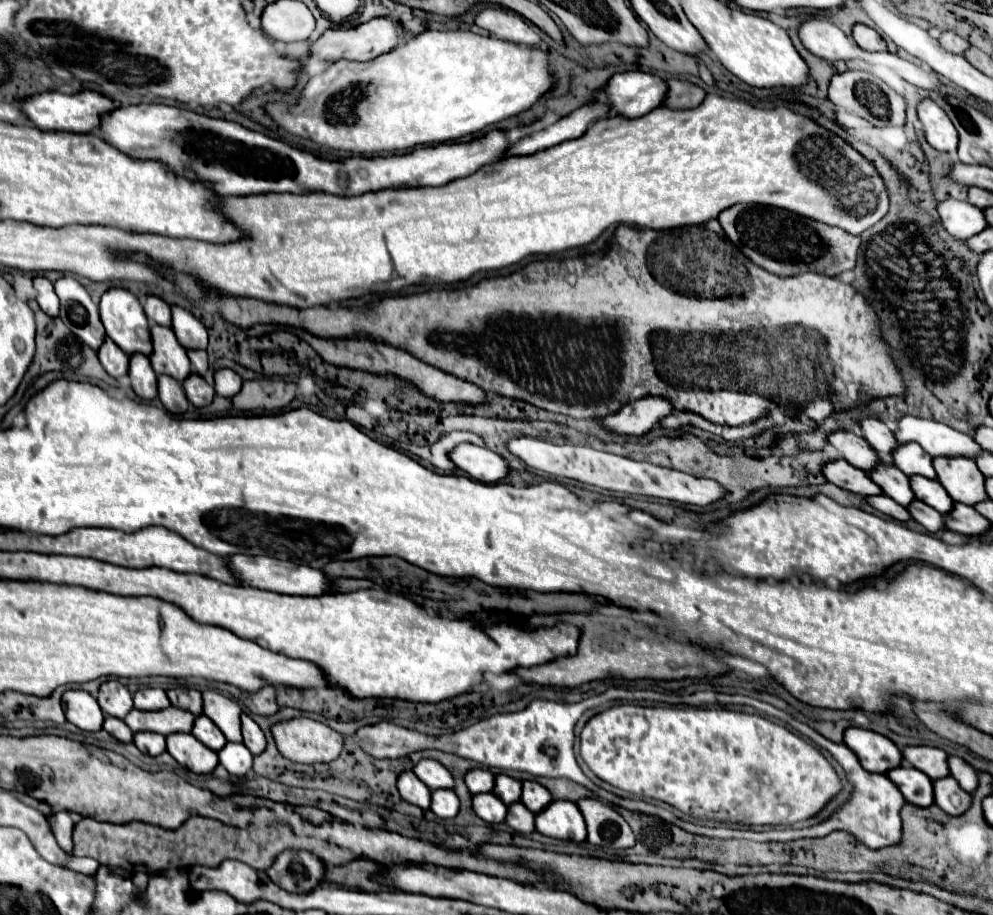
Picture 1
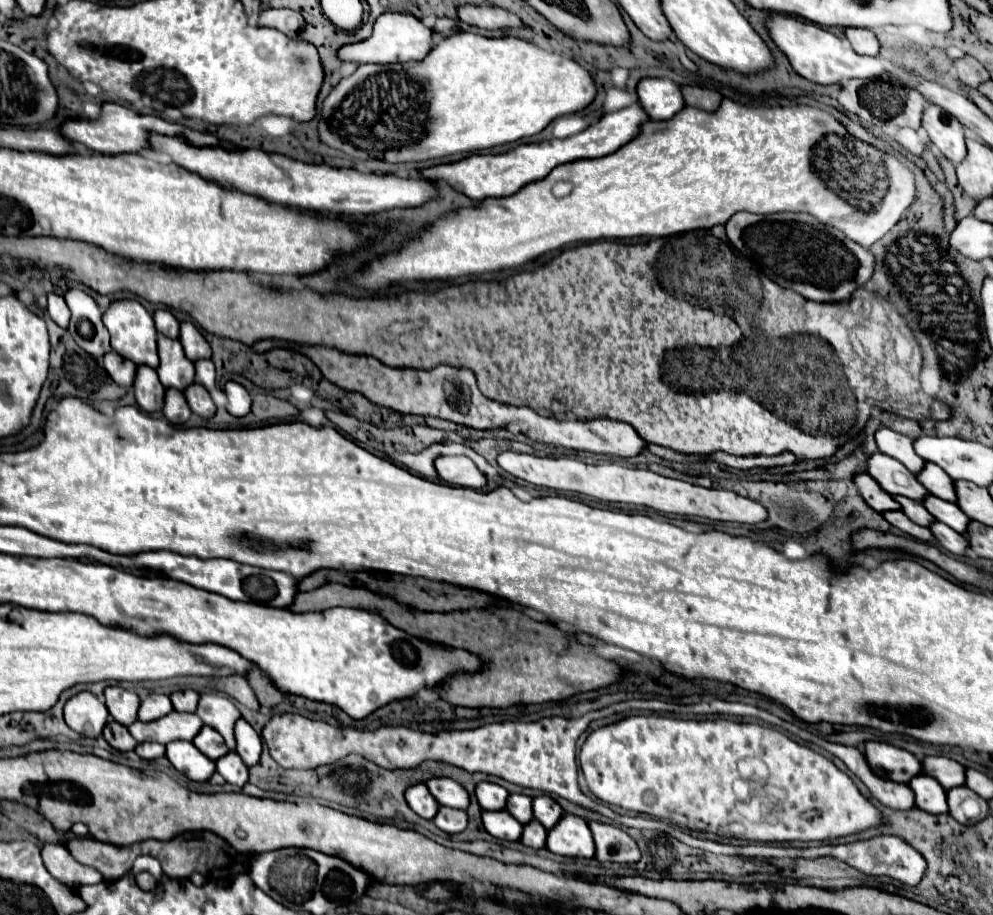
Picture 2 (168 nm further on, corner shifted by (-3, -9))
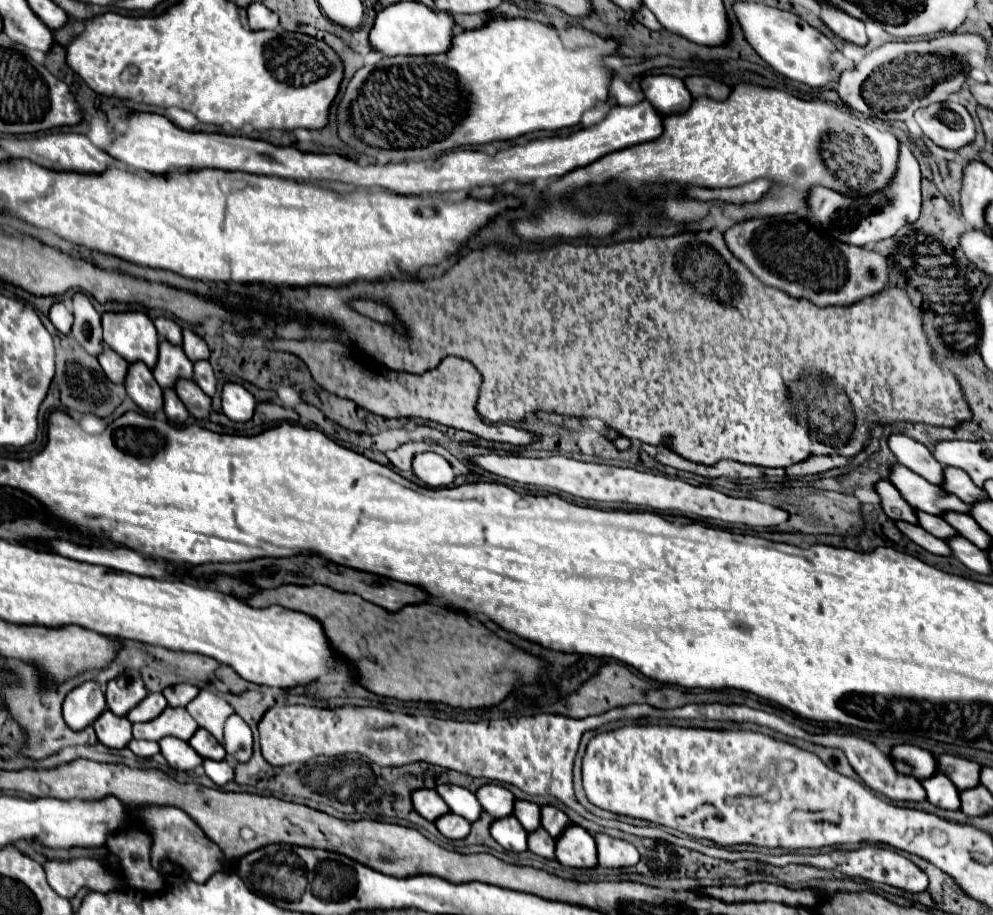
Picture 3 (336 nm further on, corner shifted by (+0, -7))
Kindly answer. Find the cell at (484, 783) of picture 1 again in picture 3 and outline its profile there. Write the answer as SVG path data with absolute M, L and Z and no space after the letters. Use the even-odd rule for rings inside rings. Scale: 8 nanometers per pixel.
M486 784L476 790L476 798L492 818L504 818L512 814L514 794L498 784Z

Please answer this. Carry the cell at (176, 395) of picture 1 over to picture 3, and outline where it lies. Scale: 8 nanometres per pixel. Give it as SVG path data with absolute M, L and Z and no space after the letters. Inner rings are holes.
M164 390L164 414L172 424L184 424L190 416L174 390Z

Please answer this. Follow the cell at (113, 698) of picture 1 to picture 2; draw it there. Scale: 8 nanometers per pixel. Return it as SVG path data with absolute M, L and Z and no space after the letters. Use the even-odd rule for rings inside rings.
M109 686L105 688L105 706L115 722L129 726L133 720L137 720L139 696L121 686Z

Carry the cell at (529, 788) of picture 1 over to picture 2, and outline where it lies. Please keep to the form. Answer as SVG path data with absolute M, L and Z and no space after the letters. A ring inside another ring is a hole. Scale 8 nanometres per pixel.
M535 796L533 798L533 816L547 830L551 830L557 824L557 820L563 816L563 808L551 796Z

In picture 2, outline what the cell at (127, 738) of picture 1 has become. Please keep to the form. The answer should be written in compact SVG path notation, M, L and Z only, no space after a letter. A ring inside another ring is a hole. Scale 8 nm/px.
M111 720L111 722L105 724L103 736L105 736L105 740L107 740L113 748L117 748L117 750L121 750L121 752L133 750L133 748L137 746L137 742L135 742L135 738L131 738L129 730L127 730L125 726L121 726L119 722L115 722L115 720Z

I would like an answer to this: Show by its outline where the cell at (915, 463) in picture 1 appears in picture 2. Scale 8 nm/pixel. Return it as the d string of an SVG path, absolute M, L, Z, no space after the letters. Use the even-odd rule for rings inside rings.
M925 462L923 470L919 472L919 482L923 486L927 486L927 490L937 496L937 498L943 498L947 502L955 502L955 490L953 490L953 480L939 468L935 466L933 462Z

